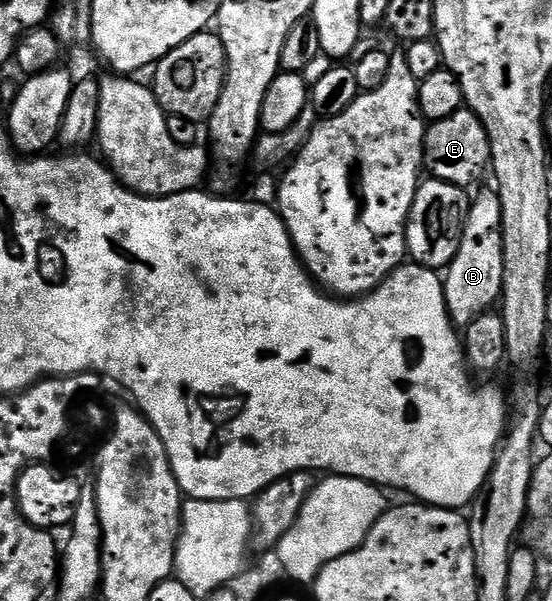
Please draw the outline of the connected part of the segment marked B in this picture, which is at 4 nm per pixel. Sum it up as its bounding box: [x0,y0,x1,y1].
[444,197,503,328]

